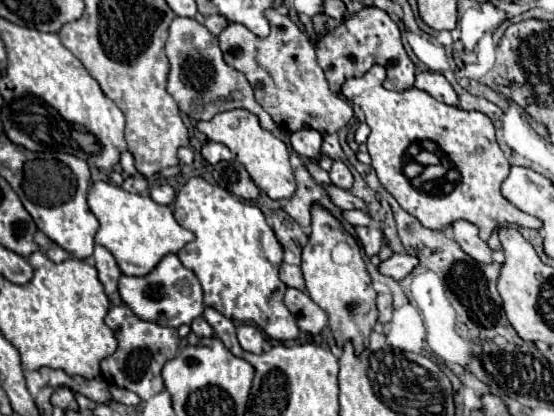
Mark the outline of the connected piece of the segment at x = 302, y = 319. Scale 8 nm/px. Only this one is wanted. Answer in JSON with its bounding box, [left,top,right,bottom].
[285,288,327,334]

